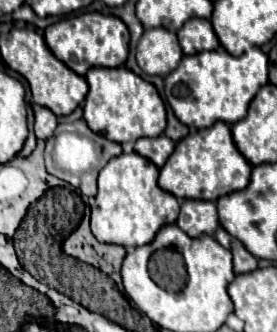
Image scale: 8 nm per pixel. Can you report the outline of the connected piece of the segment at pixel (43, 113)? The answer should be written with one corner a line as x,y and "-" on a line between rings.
34,104
32,110
34,110
34,116
36,116
36,120
34,120
34,132
36,132
36,136
42,138
42,140
48,140
54,134
54,128
58,124
56,116
48,108
38,106
38,104

